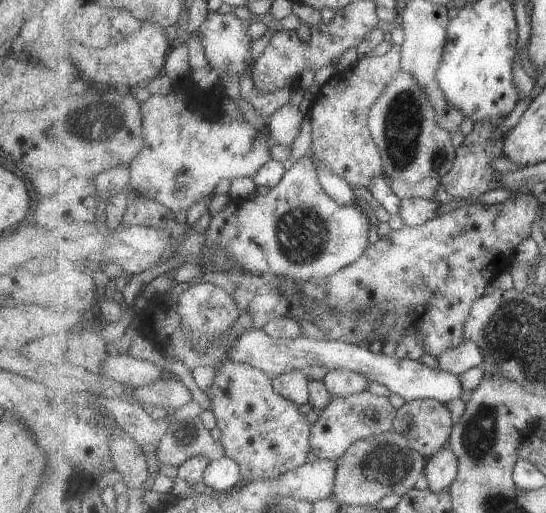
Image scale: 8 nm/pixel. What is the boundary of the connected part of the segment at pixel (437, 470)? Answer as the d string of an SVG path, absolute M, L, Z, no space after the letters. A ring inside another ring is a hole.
M445 445L427 461L425 474L429 482L428 488L435 492L449 489L459 472L458 456L453 447Z

